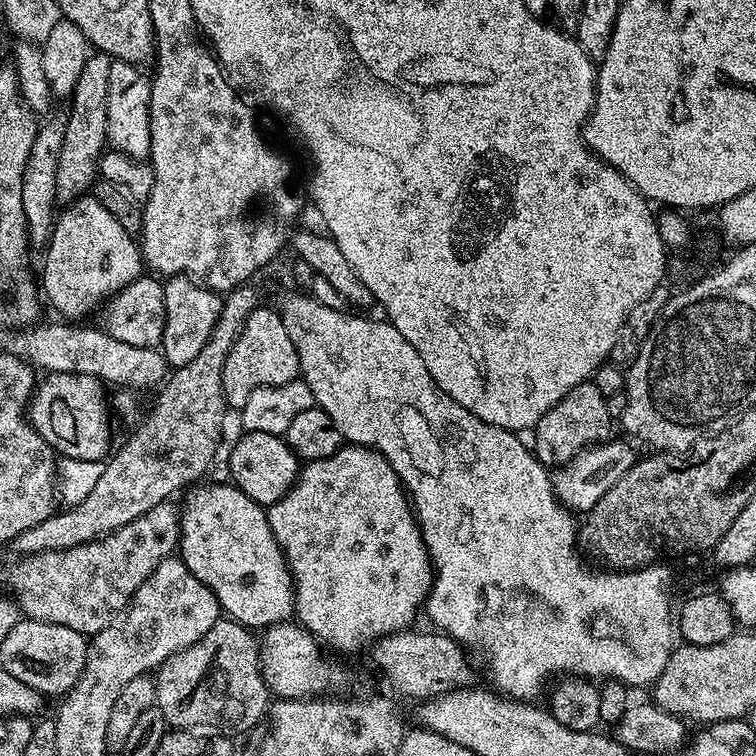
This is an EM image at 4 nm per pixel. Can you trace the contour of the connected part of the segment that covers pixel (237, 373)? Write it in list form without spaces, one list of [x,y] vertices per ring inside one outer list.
[[[275,307],[255,308],[250,318],[246,318],[246,326],[242,334],[238,334],[226,358],[226,366],[222,370],[225,405],[229,409],[239,410],[246,406],[246,401],[250,399],[250,394],[254,394],[254,390],[262,386],[282,386],[299,376],[298,350],[294,342],[290,342],[290,334],[286,334],[286,326],[282,322],[279,311]]]

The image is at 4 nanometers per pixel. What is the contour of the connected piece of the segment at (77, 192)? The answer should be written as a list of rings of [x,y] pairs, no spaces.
[[[93,51],[86,66],[82,66],[82,78],[74,86],[70,97],[72,109],[66,112],[66,134],[62,142],[62,158],[58,158],[56,194],[61,201],[71,202],[87,193],[98,179],[100,157],[108,144],[108,119],[106,118],[106,93],[110,91],[110,66],[112,57],[105,52]]]

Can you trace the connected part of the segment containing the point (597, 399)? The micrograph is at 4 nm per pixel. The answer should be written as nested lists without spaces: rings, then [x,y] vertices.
[[[585,382],[571,388],[553,408],[542,414],[534,429],[536,441],[531,441],[530,447],[541,464],[555,470],[561,464],[570,463],[584,448],[607,441],[610,436],[608,425],[613,420],[607,413],[606,400],[598,386]]]

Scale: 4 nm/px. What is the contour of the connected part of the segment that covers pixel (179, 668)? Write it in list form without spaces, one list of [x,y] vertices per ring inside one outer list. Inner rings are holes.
[[[222,618],[198,642],[178,650],[166,662],[155,669],[156,682],[155,707],[162,710],[166,722],[176,730],[196,730],[199,724],[205,724],[205,729],[215,730],[220,734],[232,732],[248,732],[265,719],[270,707],[270,693],[264,675],[260,672],[260,646],[257,637],[244,625],[234,619]]]

